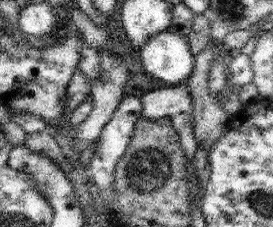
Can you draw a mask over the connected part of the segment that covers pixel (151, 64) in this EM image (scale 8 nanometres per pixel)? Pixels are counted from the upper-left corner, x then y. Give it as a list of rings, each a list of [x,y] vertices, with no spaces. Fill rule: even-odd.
[[[173,30],[151,34],[140,47],[144,73],[170,85],[186,83],[193,74],[194,56],[189,40]]]

